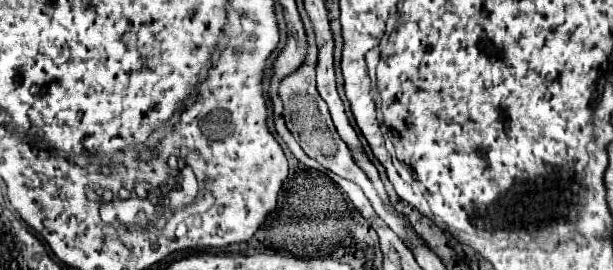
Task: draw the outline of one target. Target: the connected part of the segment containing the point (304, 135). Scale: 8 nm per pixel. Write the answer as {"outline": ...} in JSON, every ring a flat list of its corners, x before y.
{"outline":[[306,28,306,34,308,34,308,40,310,40,310,52,308,52,308,56,306,56,306,64,302,64,302,68,300,68,294,76,286,78,286,80,280,84,280,96,282,96,282,102,284,102,286,126,290,128,290,132,292,132,294,138,296,138,296,142,302,146,302,150,304,150,310,158,314,158,314,160,316,160,318,164,322,164,326,170,330,170,330,172,334,172,334,174,338,174,338,176,342,176,342,178,346,178,346,180,358,184,358,186,362,188,362,192,366,194,366,198,370,200,374,212,388,224,388,228,390,228,408,248,412,248,412,238,414,238,416,234,414,234,414,228,412,228,412,224,408,222,408,218,406,218,402,212,394,210,390,204,384,204,384,200,382,200,380,194,376,192,376,188,374,188,374,184,370,182,370,178,366,176,366,172,364,172,364,170,356,164,356,160,352,158,350,148,346,146,346,142,338,136,338,132,336,132,336,128,334,128,334,124,332,124,332,120,330,120,328,108,326,108,326,114,322,114,320,108,318,108,318,90,316,90,318,46,316,46,314,34,312,34,308,28]]}

